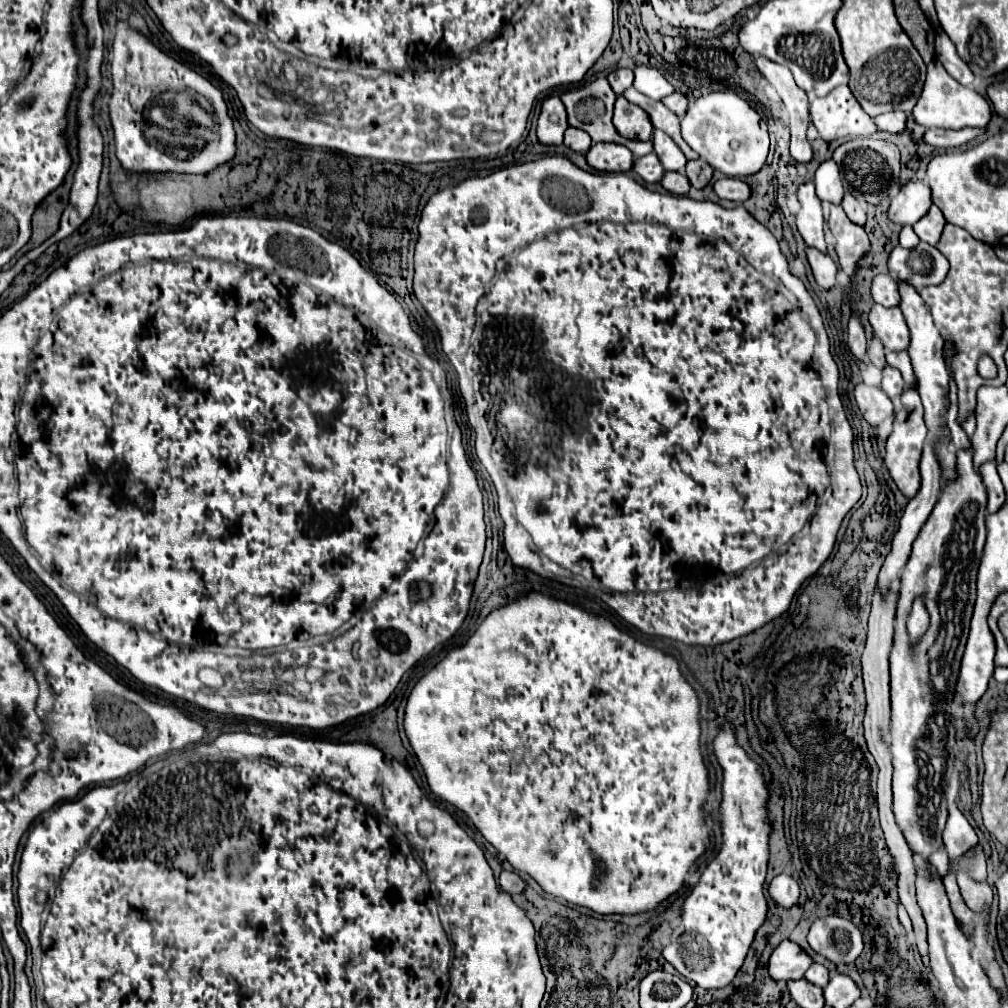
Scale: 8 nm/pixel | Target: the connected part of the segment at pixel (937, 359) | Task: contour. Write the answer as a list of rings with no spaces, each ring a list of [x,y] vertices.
[[[897,281],[899,283],[899,295],[901,295],[901,311],[905,315],[907,327],[911,331],[911,345],[909,345],[909,357],[913,363],[913,371],[917,377],[917,393],[921,395],[923,407],[925,407],[925,423],[929,429],[931,437],[949,437],[949,429],[945,427],[945,413],[949,407],[947,401],[947,391],[949,391],[949,377],[947,377],[947,369],[943,363],[943,339],[939,329],[935,329],[935,323],[931,319],[931,311],[927,307],[927,303],[923,303],[919,291],[907,283],[907,281]]]

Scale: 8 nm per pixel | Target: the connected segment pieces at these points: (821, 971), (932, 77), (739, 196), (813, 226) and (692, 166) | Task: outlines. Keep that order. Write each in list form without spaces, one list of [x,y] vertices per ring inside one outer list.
[[[813,963],[807,971],[805,971],[805,979],[817,987],[825,987],[829,983],[829,971],[823,965]]]
[[[937,59],[927,65],[927,79],[923,83],[923,91],[921,91],[917,105],[913,107],[913,119],[917,125],[921,125],[925,129],[933,129],[933,127],[945,127],[945,129],[985,127],[989,123],[989,117],[991,117],[991,105],[983,95],[979,95],[973,89],[963,87],[961,83],[951,79],[951,75],[943,67],[943,63],[939,63]]]
[[[729,177],[715,181],[713,191],[715,191],[717,197],[729,199],[729,201],[735,201],[735,203],[743,203],[751,195],[749,185],[745,181],[741,181],[741,179],[729,179]]]
[[[811,181],[799,187],[799,203],[801,211],[797,213],[797,229],[803,235],[807,245],[817,247],[825,253],[825,239],[823,239],[823,211],[821,199],[815,193],[815,185]]]
[[[697,159],[697,161],[687,161],[685,175],[687,175],[691,187],[695,187],[695,189],[703,189],[703,187],[711,181],[711,177],[713,177],[713,169],[711,169],[705,161],[701,161],[701,159]]]

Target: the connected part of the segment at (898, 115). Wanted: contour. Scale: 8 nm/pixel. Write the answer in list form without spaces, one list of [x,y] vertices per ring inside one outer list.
[[[889,111],[889,113],[877,115],[873,121],[875,121],[875,125],[877,125],[879,129],[883,129],[883,131],[899,133],[899,131],[903,131],[903,127],[905,127],[905,119],[907,119],[907,115],[905,115],[903,111]]]

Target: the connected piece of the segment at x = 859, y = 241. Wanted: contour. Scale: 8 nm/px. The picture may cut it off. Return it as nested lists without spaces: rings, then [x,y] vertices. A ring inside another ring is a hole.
[[[831,205],[829,227],[831,227],[831,233],[835,235],[835,241],[837,241],[835,249],[837,249],[837,255],[839,255],[839,263],[851,279],[853,273],[855,273],[857,261],[869,251],[867,233],[863,231],[863,227],[859,227],[857,223],[853,223],[845,215],[841,205]]]

